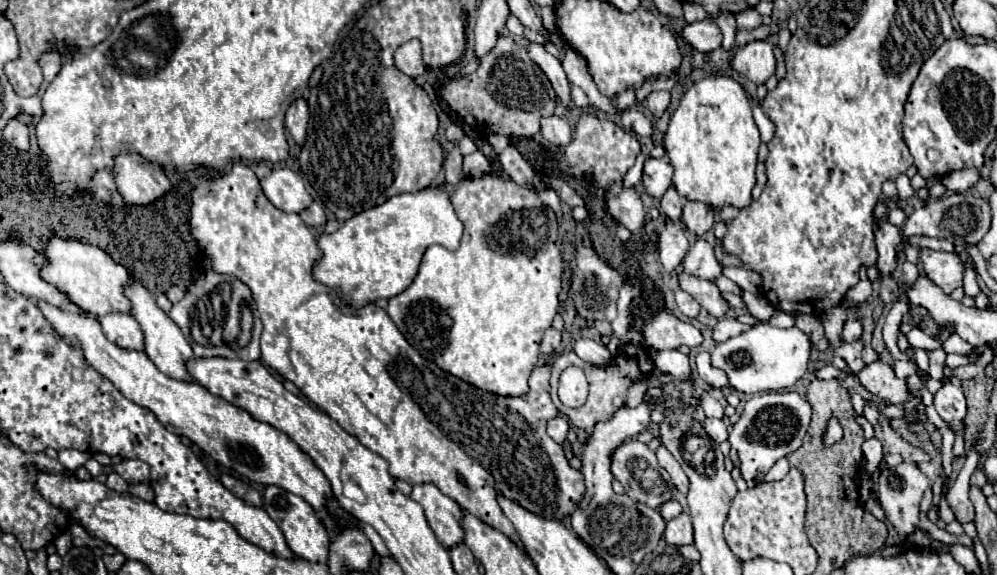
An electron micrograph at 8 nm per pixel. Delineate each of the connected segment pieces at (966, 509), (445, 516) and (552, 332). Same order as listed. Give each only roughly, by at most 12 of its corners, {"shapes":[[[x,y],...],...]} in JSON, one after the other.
{"shapes":[[[978,451],[966,457],[950,485],[946,501],[960,523],[974,519],[968,499],[970,475],[980,461]],[[432,483],[414,485],[428,525],[446,549],[464,541],[464,509]],[[546,329],[542,337],[542,353],[554,353],[560,347],[560,331]]]}

